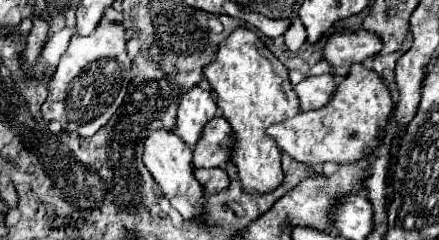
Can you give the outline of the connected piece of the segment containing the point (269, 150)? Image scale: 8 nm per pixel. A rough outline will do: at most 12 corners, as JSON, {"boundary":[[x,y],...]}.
{"boundary":[[249,30],[205,78],[247,194],[283,182],[271,124],[299,112],[289,70]]}

